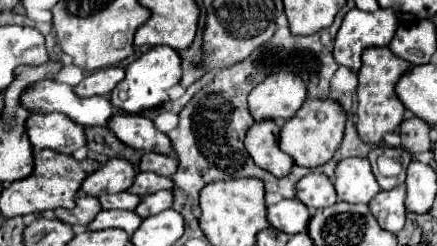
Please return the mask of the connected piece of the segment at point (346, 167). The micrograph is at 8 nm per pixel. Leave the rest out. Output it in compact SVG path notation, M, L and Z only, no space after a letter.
M345 158L335 168L337 198L351 204L367 204L379 186L367 158Z

